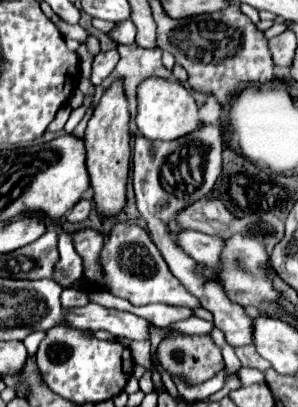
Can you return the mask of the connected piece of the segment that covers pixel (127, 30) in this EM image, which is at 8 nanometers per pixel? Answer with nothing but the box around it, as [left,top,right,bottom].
[110,20,136,44]

